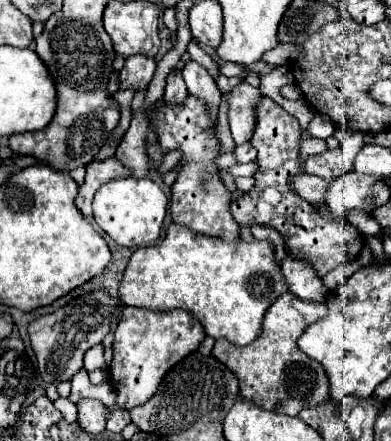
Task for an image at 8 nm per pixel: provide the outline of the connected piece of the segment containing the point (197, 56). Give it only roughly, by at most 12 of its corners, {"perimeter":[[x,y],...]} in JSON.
{"perimeter":[[196,43],[188,45],[192,61],[202,65],[214,79],[218,65]]}

